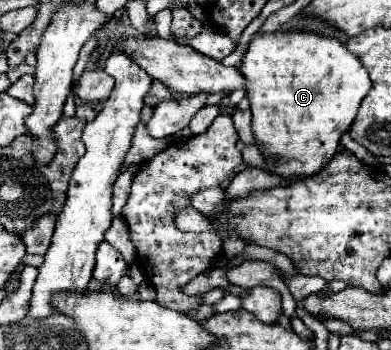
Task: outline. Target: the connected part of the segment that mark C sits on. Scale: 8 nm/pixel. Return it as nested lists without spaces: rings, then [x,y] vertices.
[[[275,31],[267,35],[253,35],[239,71],[247,79],[253,137],[261,155],[269,161],[265,171],[285,179],[315,175],[331,161],[337,153],[341,135],[349,131],[363,97],[371,89],[371,79],[361,61],[355,59],[355,55],[349,53],[337,39],[319,37],[315,33]]]

